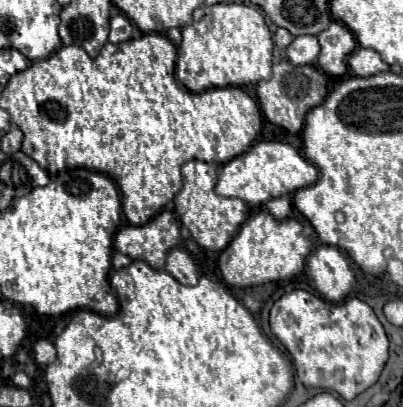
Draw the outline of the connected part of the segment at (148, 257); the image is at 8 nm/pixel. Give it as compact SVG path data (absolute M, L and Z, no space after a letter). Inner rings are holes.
M160 211L146 225L128 225L116 233L116 249L130 259L142 259L164 269L166 255L180 243L180 223L170 211Z

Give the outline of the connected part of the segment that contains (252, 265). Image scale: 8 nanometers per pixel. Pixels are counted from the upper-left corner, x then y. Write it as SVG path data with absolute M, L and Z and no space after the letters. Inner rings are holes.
M260 211L240 227L232 243L220 253L218 267L228 285L252 287L298 275L310 249L312 243L302 235L302 225L296 219L276 221L268 211Z

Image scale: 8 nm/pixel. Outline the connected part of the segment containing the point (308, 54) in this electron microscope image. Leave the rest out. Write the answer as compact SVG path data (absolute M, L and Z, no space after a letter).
M298 35L294 41L286 47L286 55L292 65L306 65L312 63L318 57L320 45L314 35Z

